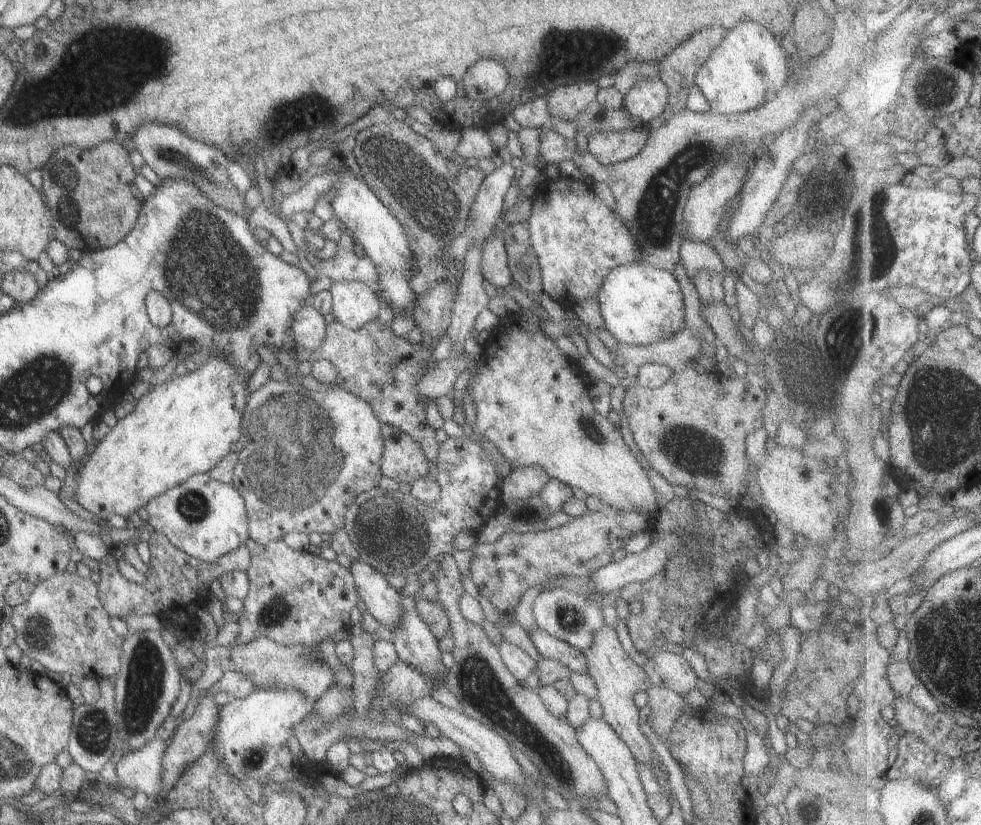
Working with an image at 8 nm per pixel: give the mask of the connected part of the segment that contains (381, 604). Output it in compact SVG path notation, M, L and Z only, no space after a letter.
M360 559L351 561L348 570L358 600L365 604L366 612L381 626L387 629L393 628L399 622L401 606L399 606L399 593L394 590L392 583Z

